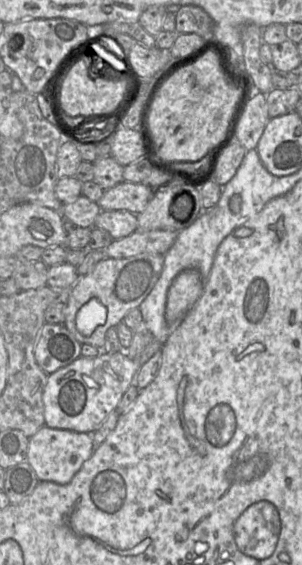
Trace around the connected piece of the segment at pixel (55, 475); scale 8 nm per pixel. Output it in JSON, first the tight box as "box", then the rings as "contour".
{"box":[26,425,95,485],"contour":[[[44,425],[29,438],[26,461],[32,466],[40,481],[65,485],[92,456],[94,450],[95,445],[91,433],[78,433]]]}

